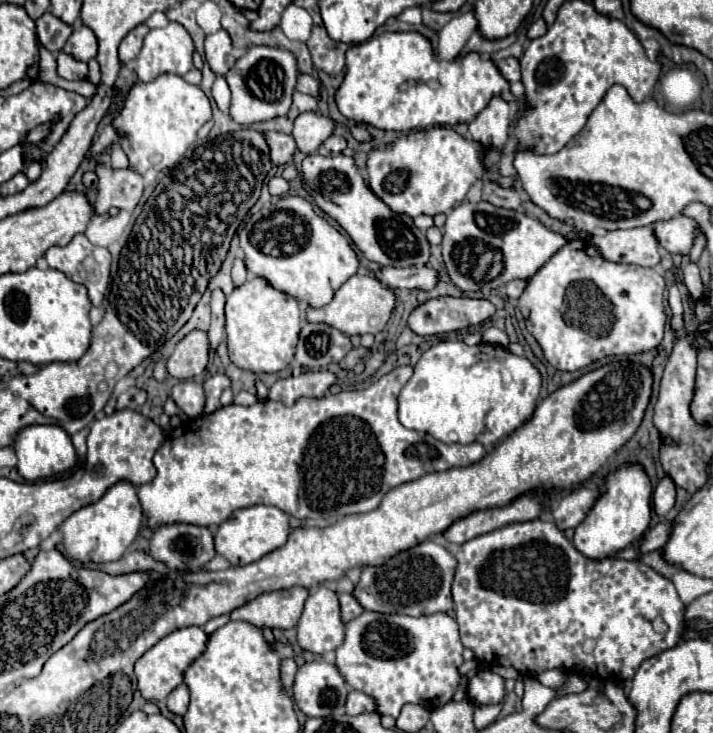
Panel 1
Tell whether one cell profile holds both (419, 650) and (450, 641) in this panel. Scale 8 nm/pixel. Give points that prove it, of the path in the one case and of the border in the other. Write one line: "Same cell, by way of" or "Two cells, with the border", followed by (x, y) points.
Same cell, by way of (442, 629), (451, 634)

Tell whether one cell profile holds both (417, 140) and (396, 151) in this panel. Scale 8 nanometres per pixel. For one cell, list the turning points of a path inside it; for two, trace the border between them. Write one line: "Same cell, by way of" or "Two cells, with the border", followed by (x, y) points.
Same cell, by way of (406, 148)

